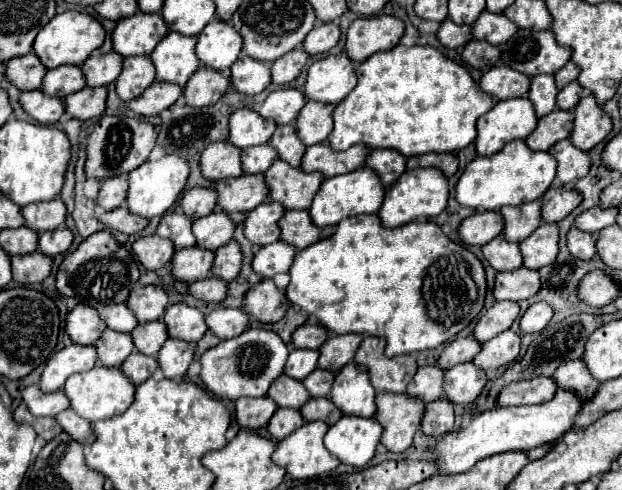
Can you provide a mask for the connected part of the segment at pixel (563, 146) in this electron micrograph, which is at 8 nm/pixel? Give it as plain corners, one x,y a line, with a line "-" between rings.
568,138
560,140
550,148
550,154
558,160
558,174
556,178
564,186
572,186
574,180
584,178
590,168
590,156
584,150
578,150

